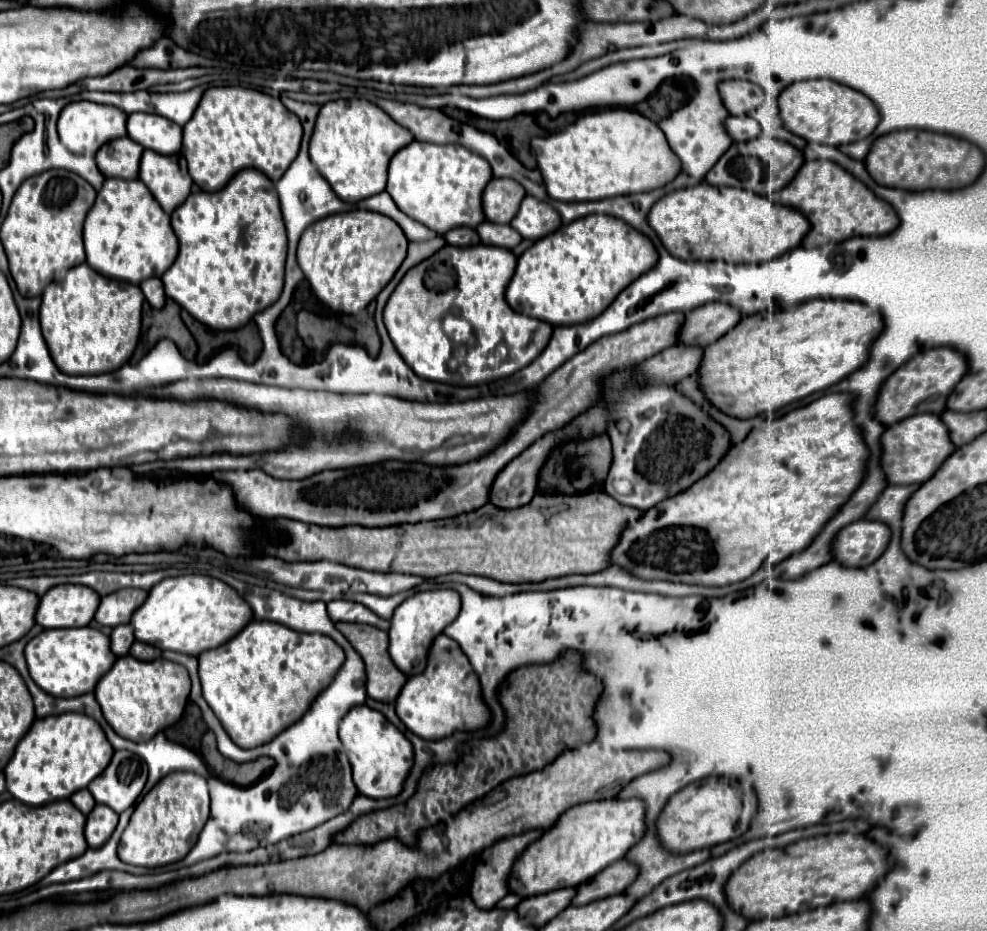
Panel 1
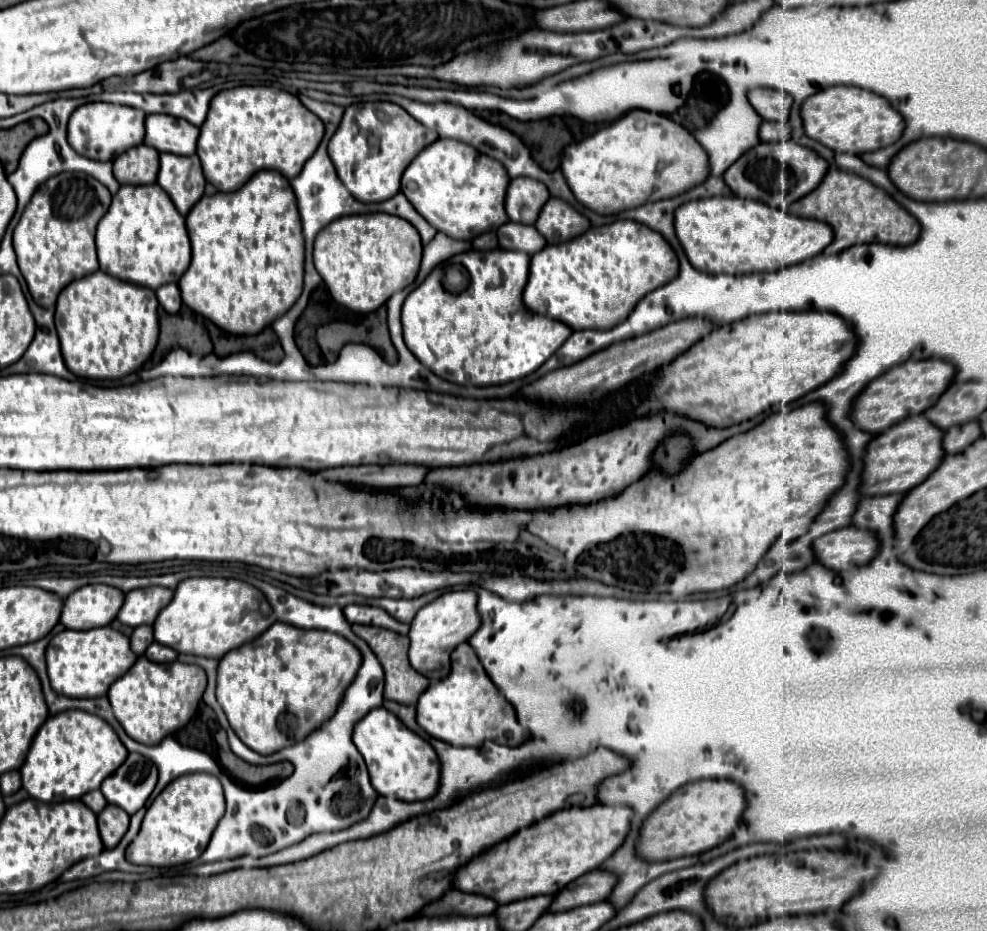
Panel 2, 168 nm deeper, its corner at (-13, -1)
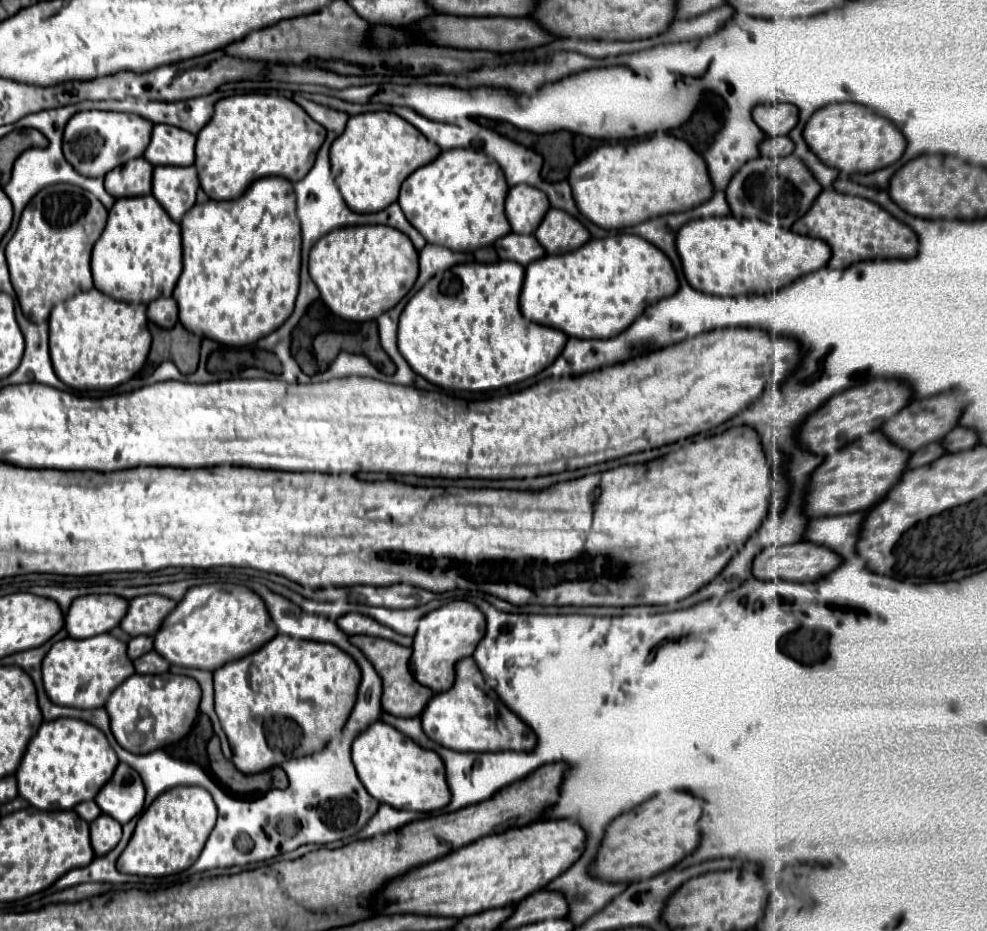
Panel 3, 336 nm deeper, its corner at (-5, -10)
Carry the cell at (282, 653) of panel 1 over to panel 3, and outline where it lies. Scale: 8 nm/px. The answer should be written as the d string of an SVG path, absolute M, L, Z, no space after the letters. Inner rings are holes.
M287 635L273 637L259 651L219 667L215 673L215 711L233 749L233 763L241 773L261 773L291 757L311 755L331 741L347 723L357 701L361 681L357 663L339 647L319 641L301 641Z

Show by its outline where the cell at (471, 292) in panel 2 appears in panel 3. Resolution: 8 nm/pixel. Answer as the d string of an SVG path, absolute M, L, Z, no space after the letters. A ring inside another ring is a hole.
M515 261L499 263L463 263L455 265L417 291L405 305L399 319L399 351L411 365L411 369L427 381L453 391L487 391L499 389L511 383L525 381L559 357L567 335L553 327L543 327L525 321L519 311L519 293L523 287L525 269Z

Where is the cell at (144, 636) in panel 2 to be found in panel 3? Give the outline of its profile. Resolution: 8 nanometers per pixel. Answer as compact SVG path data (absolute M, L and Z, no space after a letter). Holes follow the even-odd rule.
M141 635L141 637L133 637L133 639L129 641L127 653L129 653L131 659L137 659L137 657L141 657L143 653L149 653L151 649L153 649L153 637Z

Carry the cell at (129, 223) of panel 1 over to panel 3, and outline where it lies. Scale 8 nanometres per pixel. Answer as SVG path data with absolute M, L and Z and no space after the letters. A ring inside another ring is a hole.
M153 195L117 199L109 211L105 231L93 247L91 271L95 287L129 303L151 303L155 297L171 297L183 269L181 226L155 201Z

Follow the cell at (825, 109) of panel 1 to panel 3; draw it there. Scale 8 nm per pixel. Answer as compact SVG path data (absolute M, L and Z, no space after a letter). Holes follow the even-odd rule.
M835 103L819 109L805 125L803 137L811 151L827 165L841 173L873 173L899 161L907 141L901 131L885 117L875 115L869 107L857 103Z

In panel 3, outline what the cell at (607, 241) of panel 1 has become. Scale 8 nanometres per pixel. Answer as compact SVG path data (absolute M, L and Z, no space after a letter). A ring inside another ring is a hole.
M629 233L591 239L577 251L565 255L545 255L543 259L533 261L525 271L527 275L521 291L523 317L539 325L561 329L569 337L579 339L611 339L627 329L627 325L631 325L631 321L635 321L635 317L639 317L647 305L653 305L653 301L669 297L679 289L675 269L667 255L643 237Z

